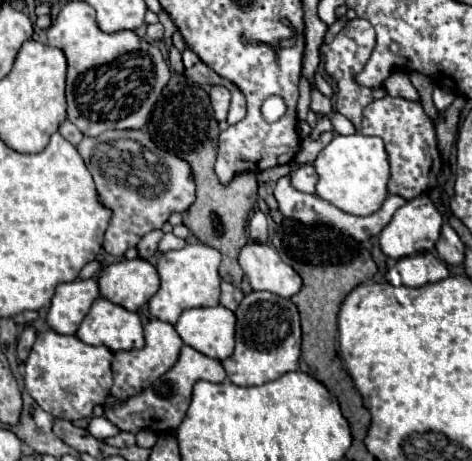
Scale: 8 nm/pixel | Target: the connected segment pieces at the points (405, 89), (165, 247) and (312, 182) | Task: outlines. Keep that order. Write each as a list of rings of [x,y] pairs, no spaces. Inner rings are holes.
[[[401,71],[391,73],[383,85],[385,85],[387,93],[393,95],[393,97],[403,97],[403,99],[409,99],[409,101],[419,101],[419,93],[411,85],[407,73],[401,73]]]
[[[165,233],[161,243],[159,243],[159,251],[161,253],[167,253],[167,251],[173,251],[173,249],[183,249],[185,247],[185,239],[179,239],[175,237],[173,233]]]
[[[299,165],[293,175],[291,175],[291,183],[295,189],[303,191],[303,193],[315,193],[315,185],[317,185],[319,177],[313,165]]]

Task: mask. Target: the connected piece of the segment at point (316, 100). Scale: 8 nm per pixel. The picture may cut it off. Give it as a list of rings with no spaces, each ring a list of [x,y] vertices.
[[[317,89],[311,91],[311,97],[313,97],[313,101],[311,101],[311,111],[315,111],[317,115],[331,115],[331,111],[333,111],[333,101],[331,101],[329,97],[321,95]]]

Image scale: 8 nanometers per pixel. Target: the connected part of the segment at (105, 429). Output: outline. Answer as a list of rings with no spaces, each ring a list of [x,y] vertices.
[[[93,417],[87,431],[93,433],[97,439],[109,439],[109,437],[115,437],[119,433],[117,425],[113,425],[107,417]]]

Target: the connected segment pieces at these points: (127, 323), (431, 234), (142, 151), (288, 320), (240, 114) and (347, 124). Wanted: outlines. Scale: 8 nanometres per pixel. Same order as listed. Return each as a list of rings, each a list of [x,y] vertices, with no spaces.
[[[105,297],[91,305],[77,329],[77,337],[87,345],[105,345],[111,351],[131,351],[145,345],[141,317]]]
[[[427,195],[411,199],[401,209],[395,211],[391,223],[379,233],[381,251],[391,259],[401,259],[413,253],[421,253],[421,251],[433,251],[441,233],[441,225],[443,225],[443,217]]]
[[[113,129],[97,137],[83,137],[77,149],[87,169],[93,173],[103,203],[113,211],[103,243],[103,249],[109,255],[121,259],[123,253],[129,247],[135,247],[143,235],[161,229],[171,213],[183,213],[195,201],[191,165],[169,151],[161,151],[143,129]]]
[[[251,291],[243,297],[235,311],[237,333],[235,333],[235,353],[223,367],[227,377],[235,385],[263,385],[275,381],[283,373],[299,369],[301,357],[301,325],[299,311],[291,299],[277,297],[275,293]]]
[[[237,89],[237,91],[233,91],[233,99],[231,99],[231,109],[229,109],[227,123],[229,123],[229,125],[235,125],[235,123],[241,121],[243,117],[245,117],[245,97],[243,97],[243,93]]]
[[[335,113],[335,115],[331,117],[331,123],[333,123],[335,133],[339,133],[339,135],[351,135],[351,133],[357,131],[355,125],[353,125],[347,117],[343,117],[343,115],[339,115],[339,113]]]

